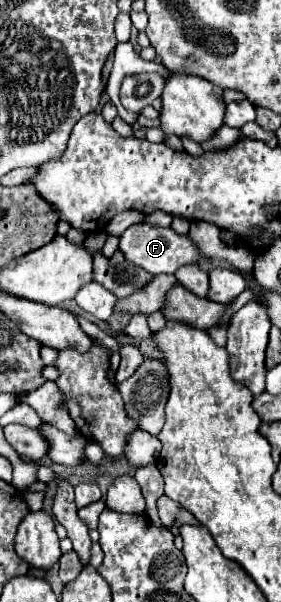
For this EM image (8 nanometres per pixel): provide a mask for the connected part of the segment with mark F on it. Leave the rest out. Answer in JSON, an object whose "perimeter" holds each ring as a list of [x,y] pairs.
{"perimeter":[[[147,222],[127,228],[125,234],[121,236],[119,250],[123,252],[127,262],[143,268],[145,272],[151,272],[153,276],[155,274],[173,274],[183,264],[191,264],[191,262],[201,264],[201,258],[199,258],[195,246],[191,244],[189,236],[179,236],[171,228],[155,228]]]}

